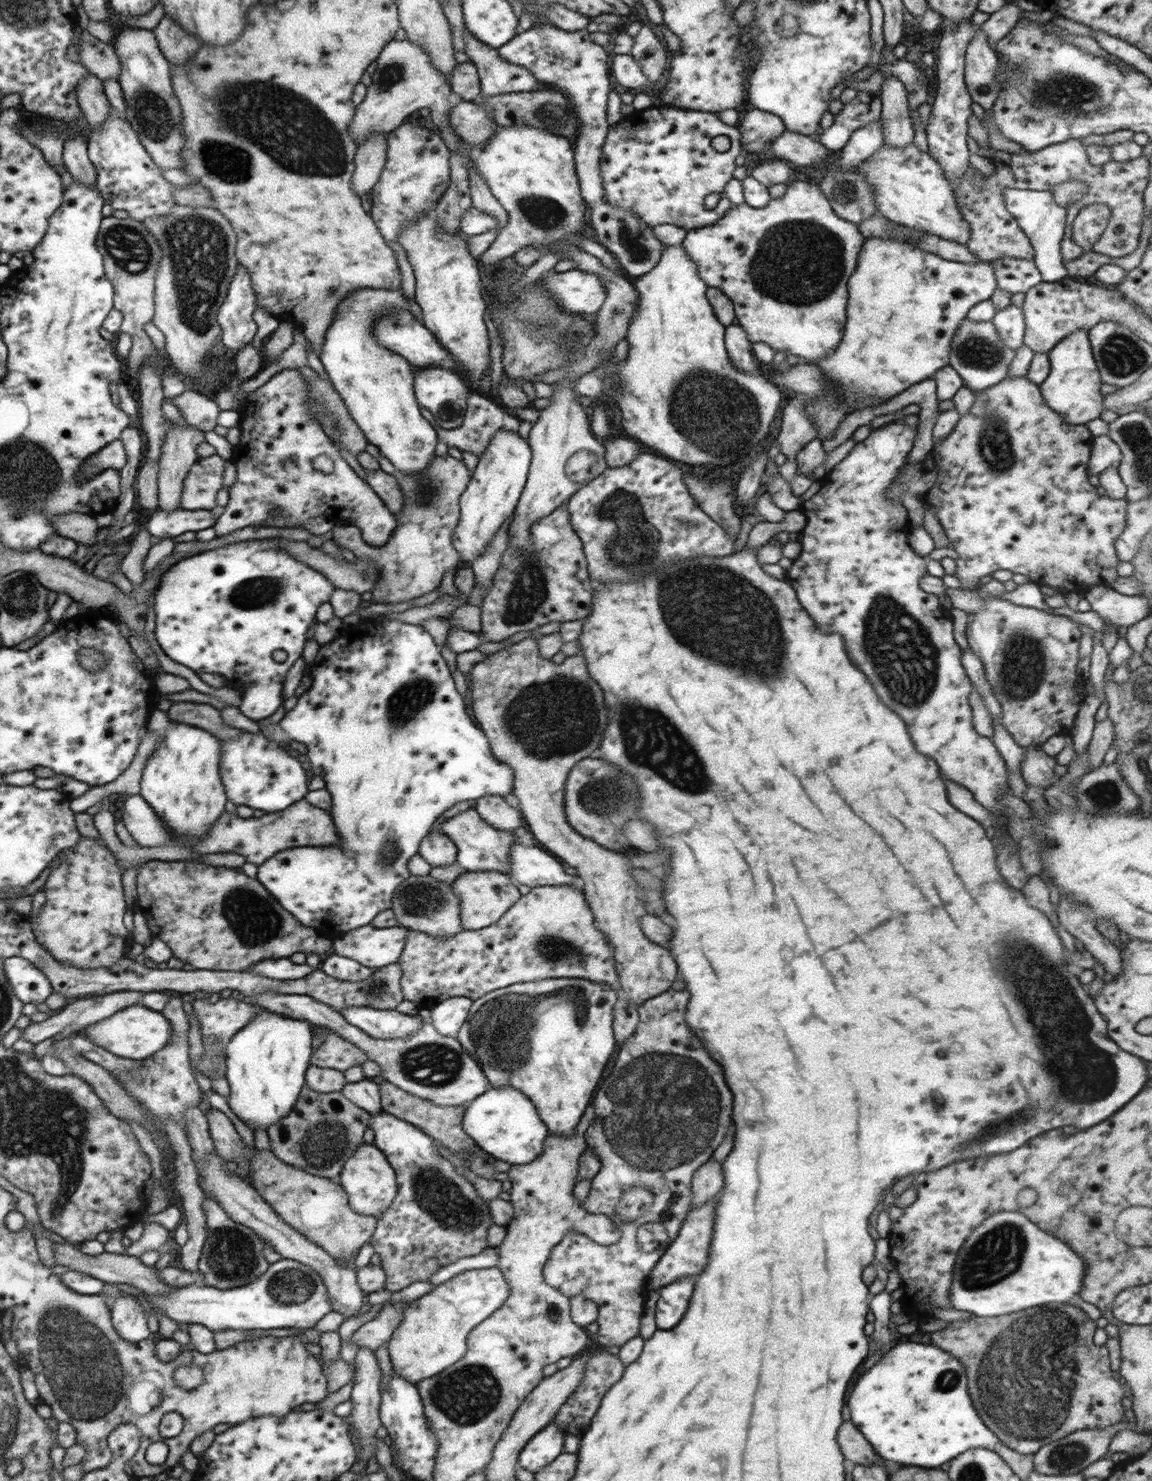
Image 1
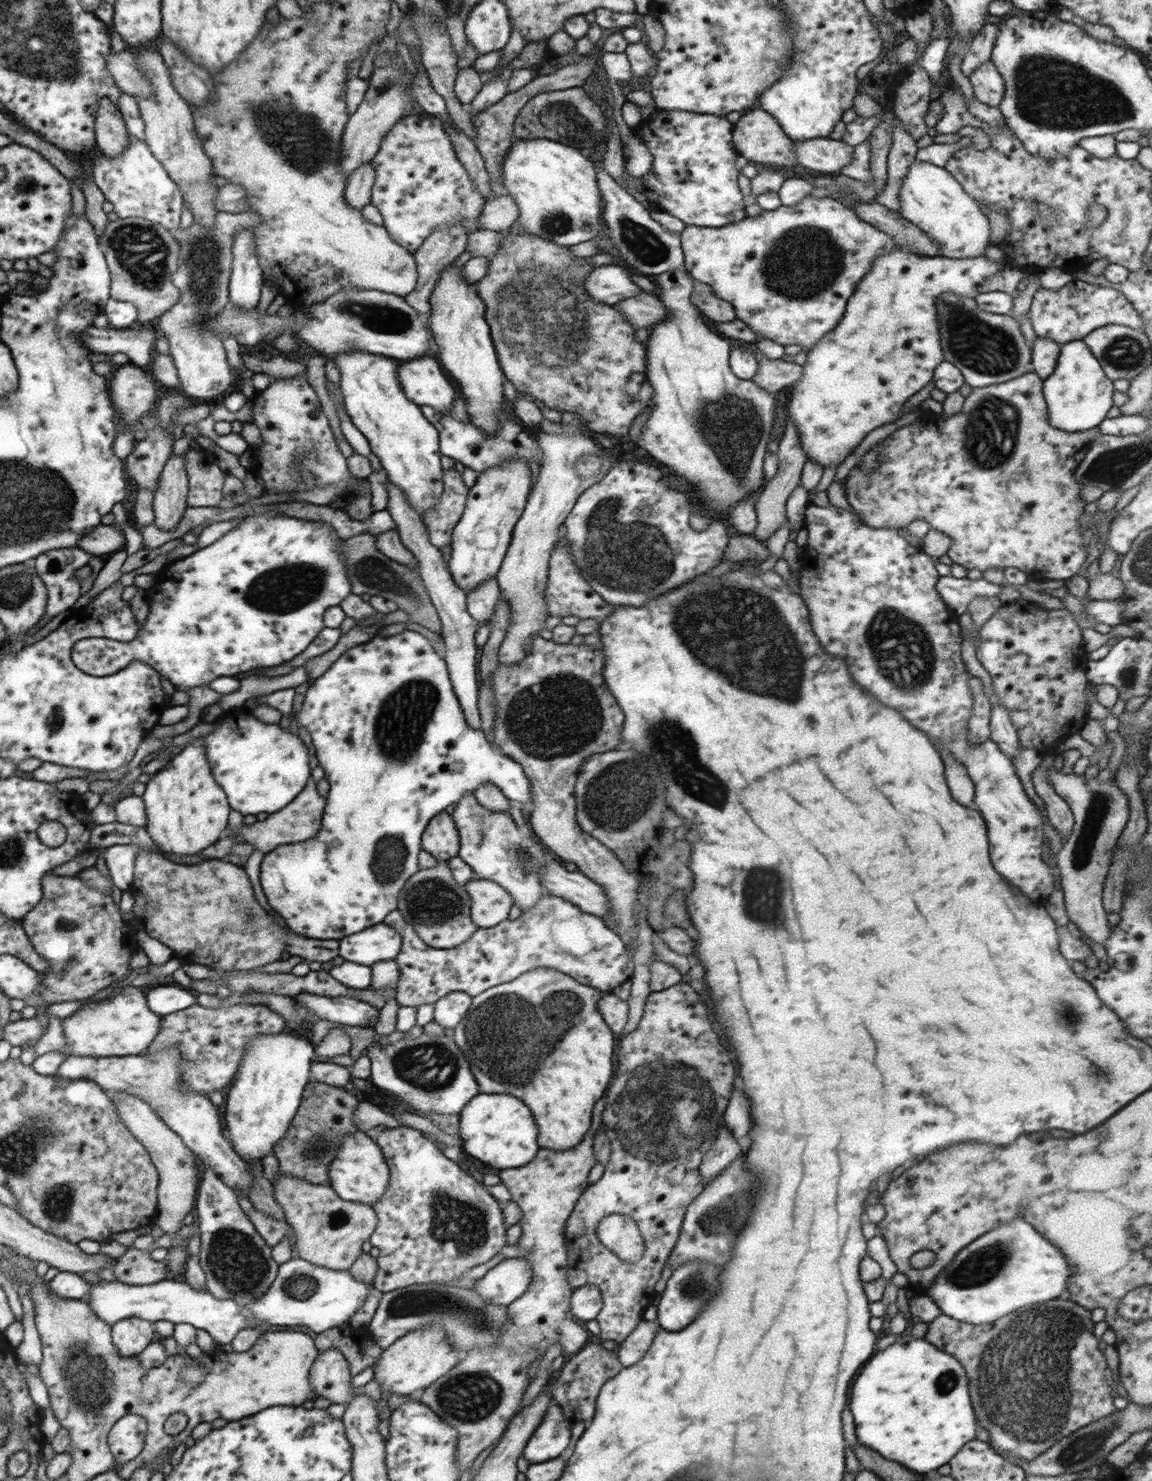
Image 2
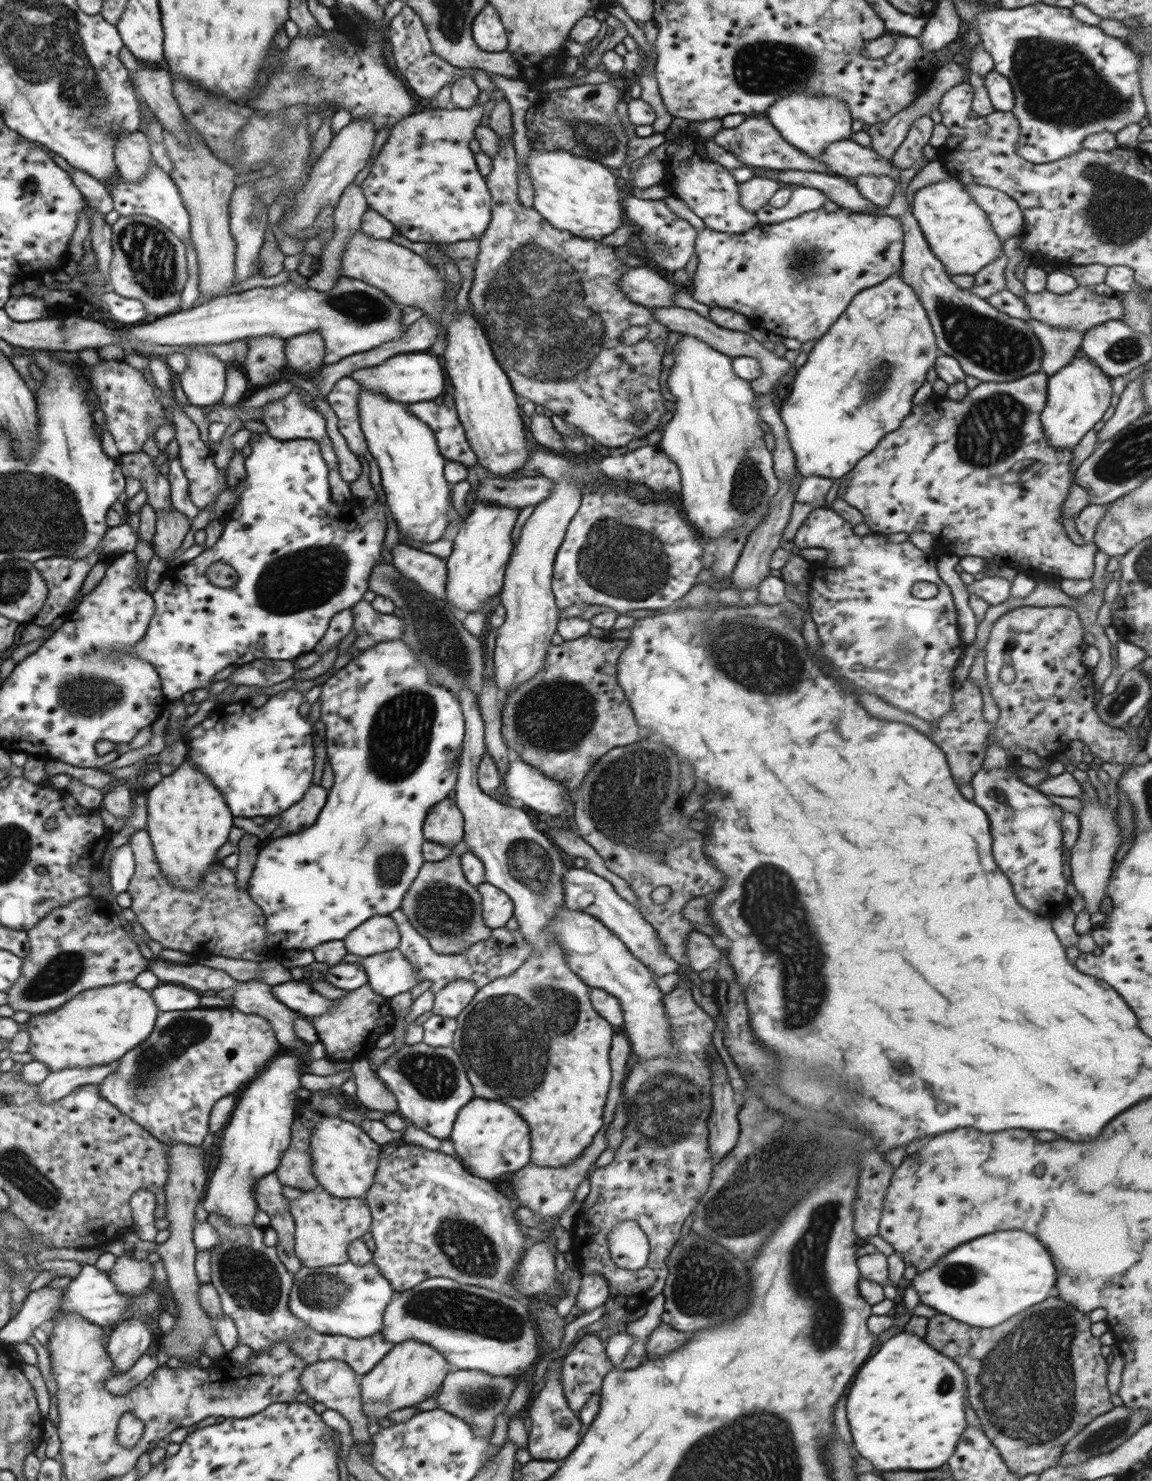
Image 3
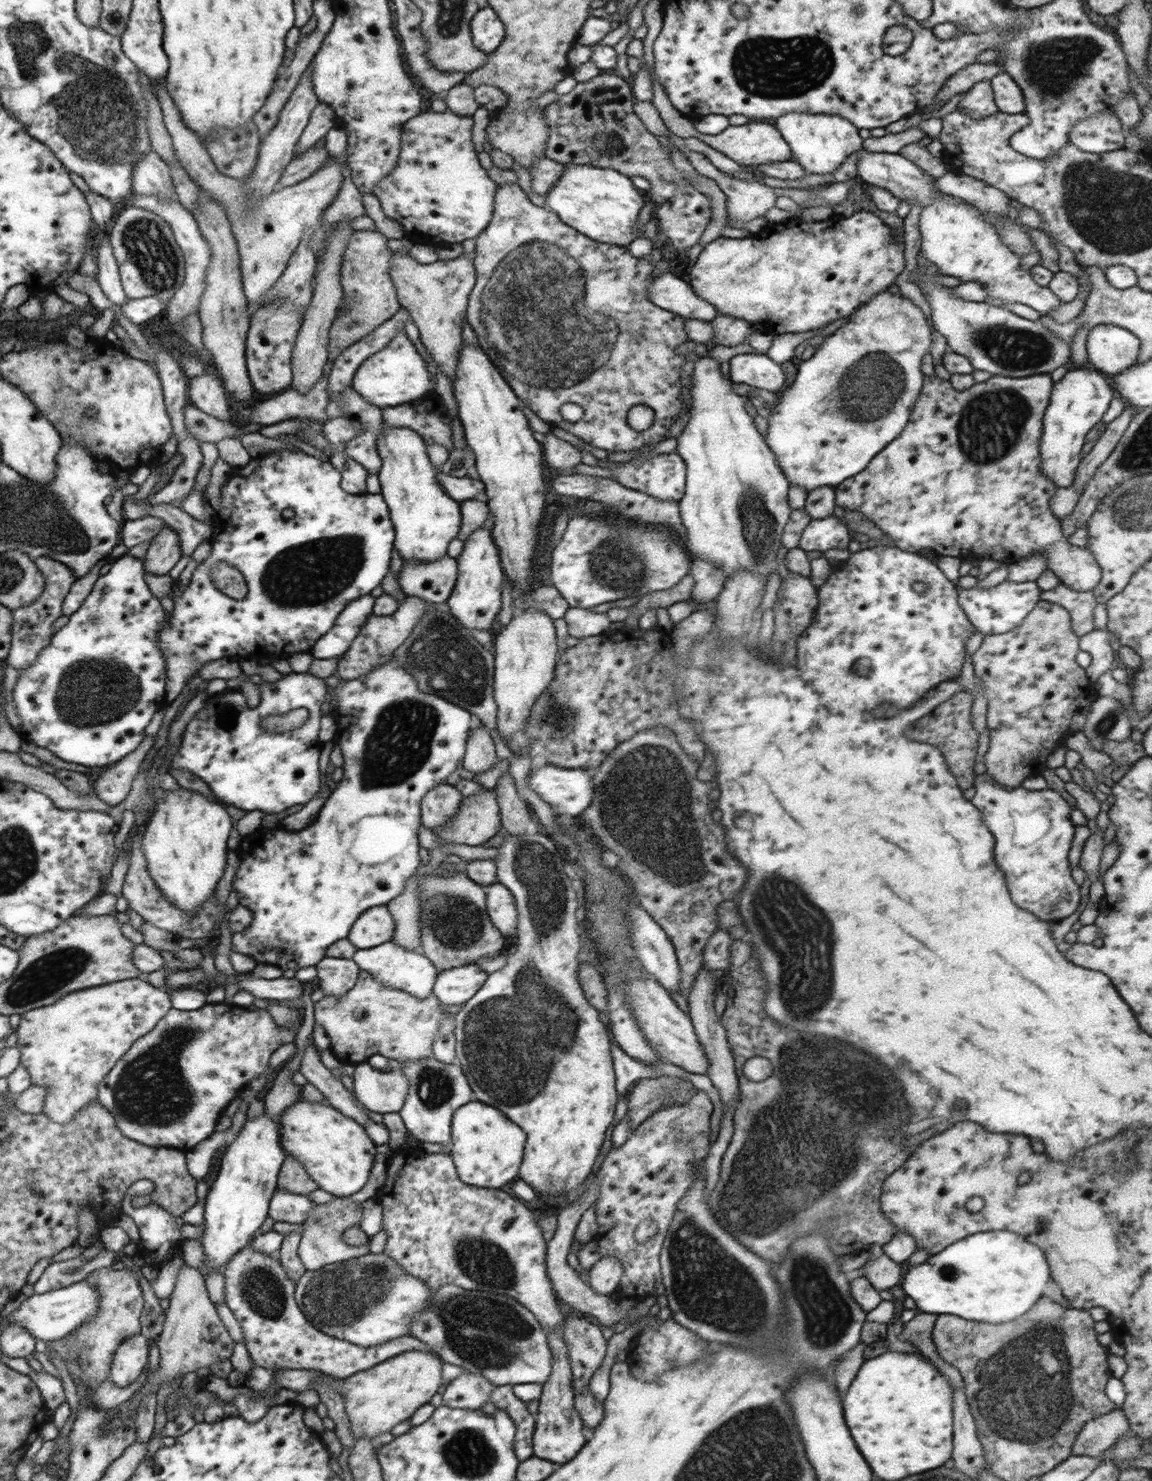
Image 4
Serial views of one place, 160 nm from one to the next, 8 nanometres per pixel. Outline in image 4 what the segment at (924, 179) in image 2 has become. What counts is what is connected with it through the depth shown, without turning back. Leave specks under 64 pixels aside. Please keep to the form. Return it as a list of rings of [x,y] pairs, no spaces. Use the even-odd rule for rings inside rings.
[[[957,200],[934,201],[930,206],[925,206],[920,214],[921,251],[932,265],[936,266],[940,275],[955,276],[961,283],[980,282],[988,295],[987,302],[993,304],[1020,303],[1034,308],[1042,315],[1056,310],[1060,306],[1060,300],[1047,287],[1036,284],[1028,268],[1020,264],[1021,258],[1012,252],[1001,241],[1001,236],[996,234],[992,224],[984,220],[980,211],[969,203],[961,203]]]

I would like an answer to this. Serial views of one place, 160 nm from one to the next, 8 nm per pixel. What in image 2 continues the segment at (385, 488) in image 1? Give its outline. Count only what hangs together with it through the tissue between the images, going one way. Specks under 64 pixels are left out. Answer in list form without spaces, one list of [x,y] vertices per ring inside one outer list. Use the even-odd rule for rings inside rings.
[[[388,482],[386,509],[391,514],[399,532],[403,545],[416,557],[418,562],[418,573],[423,580],[423,585],[428,591],[431,603],[437,610],[441,626],[442,640],[446,645],[446,658],[449,678],[454,693],[465,714],[466,722],[477,731],[481,730],[481,716],[479,713],[479,687],[476,656],[478,649],[475,642],[475,634],[486,622],[474,620],[467,611],[467,595],[463,588],[460,588],[452,578],[450,571],[446,568],[444,558],[439,548],[429,541],[428,533],[420,516],[414,507],[408,502],[404,491],[401,491],[395,484]]]

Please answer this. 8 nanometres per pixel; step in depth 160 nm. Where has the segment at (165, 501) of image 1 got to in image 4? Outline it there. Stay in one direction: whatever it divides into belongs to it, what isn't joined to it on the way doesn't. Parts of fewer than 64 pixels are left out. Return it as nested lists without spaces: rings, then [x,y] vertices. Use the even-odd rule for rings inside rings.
[[[166,526],[149,543],[144,564],[152,574],[168,574],[182,556],[178,533]]]

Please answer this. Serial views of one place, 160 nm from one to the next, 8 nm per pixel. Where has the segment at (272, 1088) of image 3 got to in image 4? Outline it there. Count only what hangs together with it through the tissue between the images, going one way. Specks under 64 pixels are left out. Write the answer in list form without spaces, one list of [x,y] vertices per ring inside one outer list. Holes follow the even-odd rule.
[[[265,1112],[256,1118],[247,1118],[236,1140],[226,1147],[224,1154],[225,1156],[222,1156],[220,1160],[218,1176],[212,1182],[212,1187],[205,1198],[205,1229],[200,1242],[207,1262],[198,1268],[204,1278],[212,1271],[223,1272],[228,1261],[231,1261],[240,1250],[249,1248],[252,1242],[250,1238],[269,1217],[269,1202],[276,1192],[277,1179],[286,1158],[284,1148],[280,1146],[280,1123],[272,1121],[272,1118]]]

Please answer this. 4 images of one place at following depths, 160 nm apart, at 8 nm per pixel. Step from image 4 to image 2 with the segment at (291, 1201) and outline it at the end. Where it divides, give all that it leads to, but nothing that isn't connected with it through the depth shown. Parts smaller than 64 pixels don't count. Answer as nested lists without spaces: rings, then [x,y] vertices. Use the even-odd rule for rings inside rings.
[[[174,1045],[149,1055],[109,1056],[94,1058],[89,1056],[72,1055],[66,1057],[59,1066],[56,1077],[62,1081],[88,1079],[96,1081],[105,1090],[127,1090],[140,1093],[150,1107],[160,1111],[159,1118],[176,1132],[182,1143],[192,1150],[194,1155],[220,1177],[236,1194],[245,1193],[248,1198],[252,1190],[254,1175],[248,1163],[234,1152],[230,1141],[223,1136],[224,1123],[222,1111],[214,1105],[207,1096],[189,1091],[181,1079],[181,1054]]]

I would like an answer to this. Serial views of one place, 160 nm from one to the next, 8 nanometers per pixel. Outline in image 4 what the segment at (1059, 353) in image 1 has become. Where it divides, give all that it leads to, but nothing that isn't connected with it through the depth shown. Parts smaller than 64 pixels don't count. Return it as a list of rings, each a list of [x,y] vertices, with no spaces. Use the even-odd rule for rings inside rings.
[[[1075,367],[1062,379],[1053,383],[1048,406],[1043,418],[1040,454],[1043,475],[1058,487],[1069,487],[1081,463],[1086,435],[1102,421],[1110,401],[1116,396],[1110,378],[1097,369]]]

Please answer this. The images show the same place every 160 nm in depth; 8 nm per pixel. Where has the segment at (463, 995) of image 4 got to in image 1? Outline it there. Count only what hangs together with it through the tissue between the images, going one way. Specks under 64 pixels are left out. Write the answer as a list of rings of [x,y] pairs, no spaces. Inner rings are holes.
[[[465,996],[448,997],[431,1008],[430,1022],[442,1036],[456,1037],[466,1022],[473,999]]]

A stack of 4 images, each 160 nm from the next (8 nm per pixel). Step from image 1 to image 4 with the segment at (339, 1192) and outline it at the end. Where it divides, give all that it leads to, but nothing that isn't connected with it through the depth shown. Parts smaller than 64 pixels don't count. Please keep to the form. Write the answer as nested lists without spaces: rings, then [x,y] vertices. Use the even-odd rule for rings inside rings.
[[[336,1197],[323,1204],[315,1204],[313,1211],[302,1222],[304,1231],[298,1248],[298,1257],[307,1271],[315,1271],[326,1265],[344,1262],[370,1253],[371,1237],[361,1247],[352,1247],[343,1241],[343,1234],[352,1227],[359,1227],[363,1215],[363,1203],[354,1202],[350,1197]]]

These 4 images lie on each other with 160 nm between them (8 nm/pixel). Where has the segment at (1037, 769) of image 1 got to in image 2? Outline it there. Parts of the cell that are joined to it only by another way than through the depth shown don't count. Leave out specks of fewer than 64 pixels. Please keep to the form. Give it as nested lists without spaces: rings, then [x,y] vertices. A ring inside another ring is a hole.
[[[1054,767],[1048,770],[1048,779],[1056,794],[1069,804],[1075,818],[1073,831],[1059,853],[1055,854],[1066,913],[1070,921],[1074,922],[1091,942],[1102,946],[1111,935],[1102,902],[1103,888],[1110,868],[1108,852],[1116,848],[1117,840],[1129,819],[1129,798],[1116,782],[1114,784],[1110,780],[1088,780],[1084,775],[1063,774]]]

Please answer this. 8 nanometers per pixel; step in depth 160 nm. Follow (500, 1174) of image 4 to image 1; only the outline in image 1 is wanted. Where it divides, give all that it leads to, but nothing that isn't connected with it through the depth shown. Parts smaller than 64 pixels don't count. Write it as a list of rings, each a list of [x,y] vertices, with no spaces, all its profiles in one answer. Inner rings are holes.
[[[492,1088],[477,1096],[465,1108],[462,1128],[484,1153],[511,1165],[528,1164],[544,1149],[548,1128],[527,1096],[514,1088]]]

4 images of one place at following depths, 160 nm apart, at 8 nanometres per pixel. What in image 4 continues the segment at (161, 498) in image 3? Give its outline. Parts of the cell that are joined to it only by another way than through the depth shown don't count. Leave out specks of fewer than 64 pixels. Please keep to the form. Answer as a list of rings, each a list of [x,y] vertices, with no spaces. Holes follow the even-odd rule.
[[[171,503],[151,505],[151,515],[161,518],[166,526],[178,533],[183,556],[191,556],[198,544],[211,540],[214,533],[214,525],[196,520],[181,507],[175,507]]]

